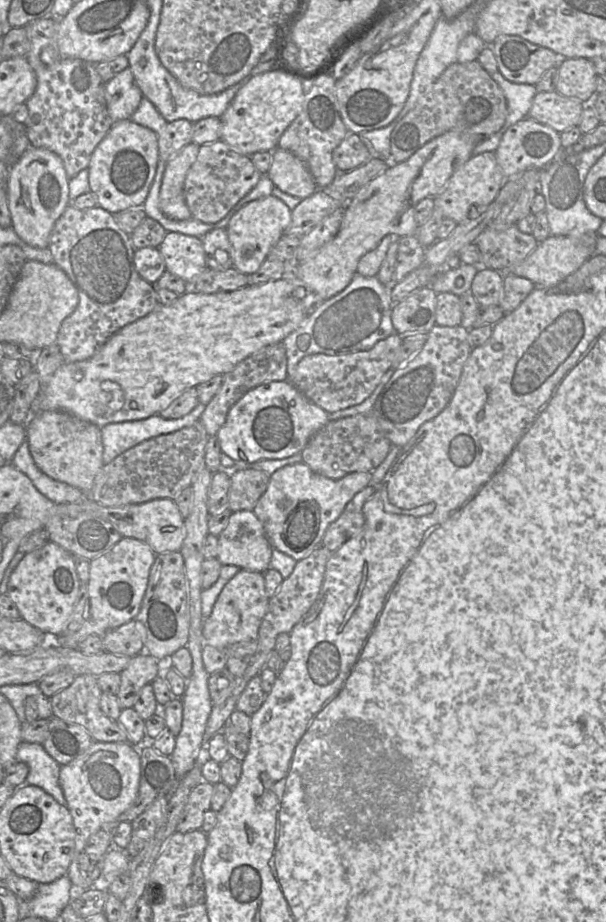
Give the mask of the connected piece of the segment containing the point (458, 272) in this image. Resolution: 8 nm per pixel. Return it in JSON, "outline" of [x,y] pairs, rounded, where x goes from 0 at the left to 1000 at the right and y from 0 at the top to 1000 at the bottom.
{"outline":[[[761,285],[754,292],[729,294],[728,291],[706,311],[719,318],[741,317],[759,321],[777,315],[787,295],[784,289],[766,285]]]}

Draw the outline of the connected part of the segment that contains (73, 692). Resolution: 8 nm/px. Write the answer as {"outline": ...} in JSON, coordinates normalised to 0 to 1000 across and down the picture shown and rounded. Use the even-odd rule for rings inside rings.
{"outline":[[[153,732],[125,733],[120,741],[83,757],[87,778],[109,784],[137,787],[155,804],[210,805],[210,797],[196,784],[175,777],[165,768],[167,748],[160,734]]]}

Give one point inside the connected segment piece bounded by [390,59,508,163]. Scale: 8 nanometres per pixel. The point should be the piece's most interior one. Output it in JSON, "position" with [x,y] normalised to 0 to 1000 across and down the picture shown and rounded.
{"position":[767,106]}

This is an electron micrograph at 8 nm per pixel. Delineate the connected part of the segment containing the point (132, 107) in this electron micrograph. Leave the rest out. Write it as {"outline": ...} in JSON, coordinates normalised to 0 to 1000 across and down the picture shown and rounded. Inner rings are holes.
{"outline":[[[213,73],[175,89],[172,100],[177,120],[188,133],[215,129],[236,105]]]}

